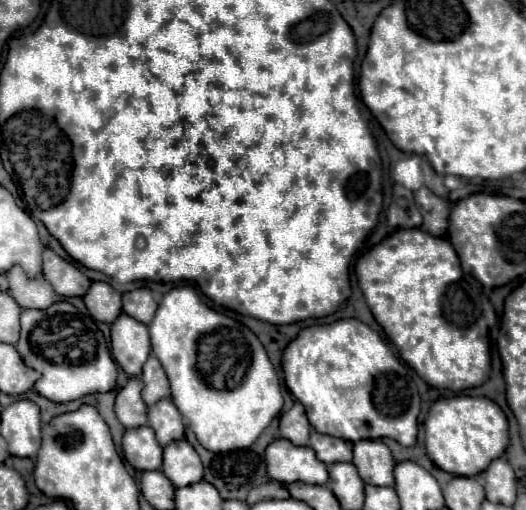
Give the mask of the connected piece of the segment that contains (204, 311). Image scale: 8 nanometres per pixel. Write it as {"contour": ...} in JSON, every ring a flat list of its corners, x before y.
{"contour":[[179,286,163,296,153,320,149,322,149,334,153,354,161,360,169,376,171,400,191,422,191,430,207,450,229,452,249,448,281,412,283,396,279,378,259,338,247,326,209,308,193,286]]}

